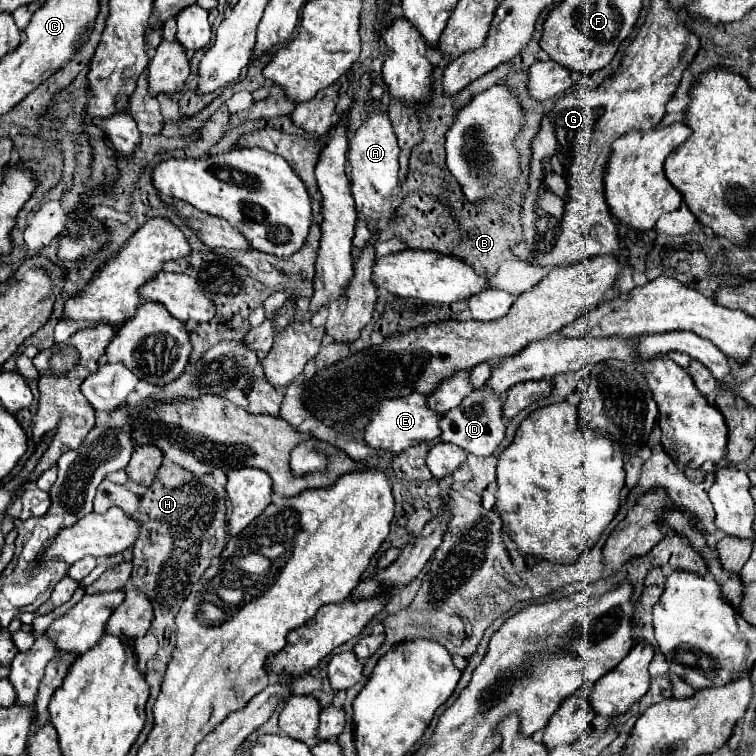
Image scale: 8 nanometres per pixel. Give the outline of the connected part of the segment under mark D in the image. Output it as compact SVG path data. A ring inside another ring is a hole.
M477 389L467 399L463 399L461 405L457 405L453 411L447 411L441 419L441 441L453 443L461 447L467 453L473 453L477 457L489 457L499 447L499 443L505 437L505 421L501 415L501 403L503 399L493 399L493 395L485 395L485 391Z

